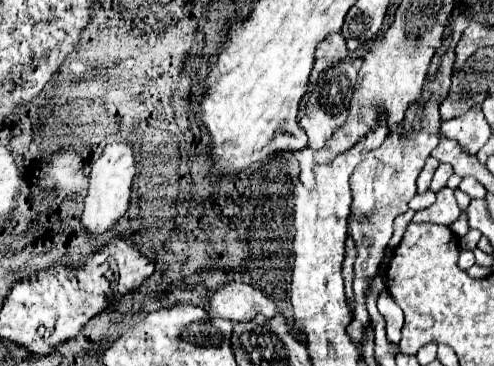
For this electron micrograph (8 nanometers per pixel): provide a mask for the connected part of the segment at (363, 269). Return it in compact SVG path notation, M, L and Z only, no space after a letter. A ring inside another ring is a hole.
M458 16L454 22L454 36L452 36L454 42L442 56L442 66L438 68L436 78L432 82L424 84L422 100L418 104L418 106L422 106L422 110L414 110L414 106L410 106L406 120L402 122L402 128L396 134L390 134L380 148L370 152L366 156L366 160L356 166L354 176L350 178L350 188L352 188L354 200L352 200L352 210L348 216L348 232L356 240L358 258L354 262L354 298L352 298L354 314L352 314L352 322L346 328L346 334L350 336L350 340L354 342L354 346L358 350L362 350L362 336L366 334L366 330L372 324L370 314L366 310L366 296L370 290L370 282L376 276L378 266L388 248L388 242L392 236L392 222L396 216L400 216L408 210L408 202L416 196L416 178L418 178L420 170L424 168L426 158L440 142L438 128L440 128L442 120L440 120L438 106L448 96L450 76L452 76L452 66L454 66L454 44L458 44L464 30L466 30L466 18ZM402 134L412 136L412 138L400 138Z

